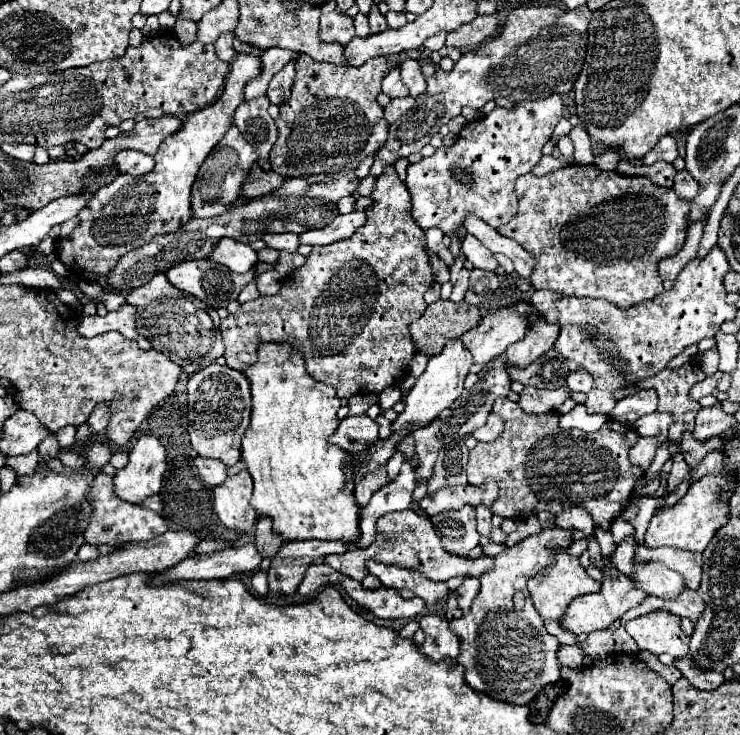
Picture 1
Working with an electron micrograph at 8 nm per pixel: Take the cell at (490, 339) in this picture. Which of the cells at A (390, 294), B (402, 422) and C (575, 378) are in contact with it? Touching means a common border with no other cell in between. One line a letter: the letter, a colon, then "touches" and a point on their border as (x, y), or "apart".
A: apart
B: touches (467, 349)
C: apart

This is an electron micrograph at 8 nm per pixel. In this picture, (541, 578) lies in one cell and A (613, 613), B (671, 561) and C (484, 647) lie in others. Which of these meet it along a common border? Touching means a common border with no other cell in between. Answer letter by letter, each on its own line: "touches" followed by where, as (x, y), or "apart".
A: touches (579, 596)
B: apart
C: touches (529, 592)

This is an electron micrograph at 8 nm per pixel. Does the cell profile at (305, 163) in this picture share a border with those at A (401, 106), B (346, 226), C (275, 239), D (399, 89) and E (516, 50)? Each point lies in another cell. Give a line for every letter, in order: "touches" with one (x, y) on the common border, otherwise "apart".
A: touches (384, 117)
B: apart
C: apart
D: touches (383, 78)
E: touches (384, 141)

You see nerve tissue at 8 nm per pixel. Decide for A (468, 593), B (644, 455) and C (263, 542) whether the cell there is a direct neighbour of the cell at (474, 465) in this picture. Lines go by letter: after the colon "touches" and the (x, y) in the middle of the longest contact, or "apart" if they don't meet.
A: apart
B: touches (630, 461)
C: apart

